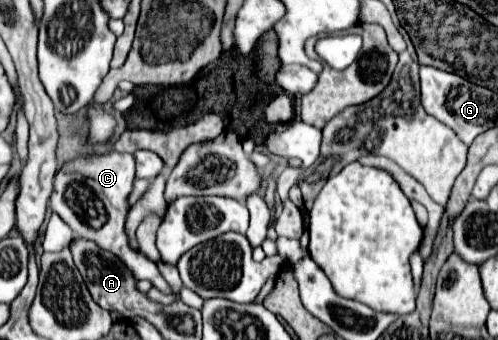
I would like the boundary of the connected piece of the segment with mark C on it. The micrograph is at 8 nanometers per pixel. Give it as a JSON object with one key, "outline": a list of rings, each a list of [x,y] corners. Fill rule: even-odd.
{"outline":[[[111,153],[103,157],[87,157],[67,163],[55,177],[55,191],[51,195],[51,209],[73,229],[77,237],[95,241],[101,249],[113,251],[121,261],[135,273],[137,279],[149,279],[153,287],[161,289],[163,293],[171,293],[171,285],[163,279],[157,265],[149,261],[141,251],[129,245],[129,237],[125,231],[125,221],[129,213],[129,195],[135,181],[135,157],[131,153]],[[71,183],[81,183],[87,193],[91,193],[91,201],[103,201],[103,205],[67,205],[65,193]]]}

